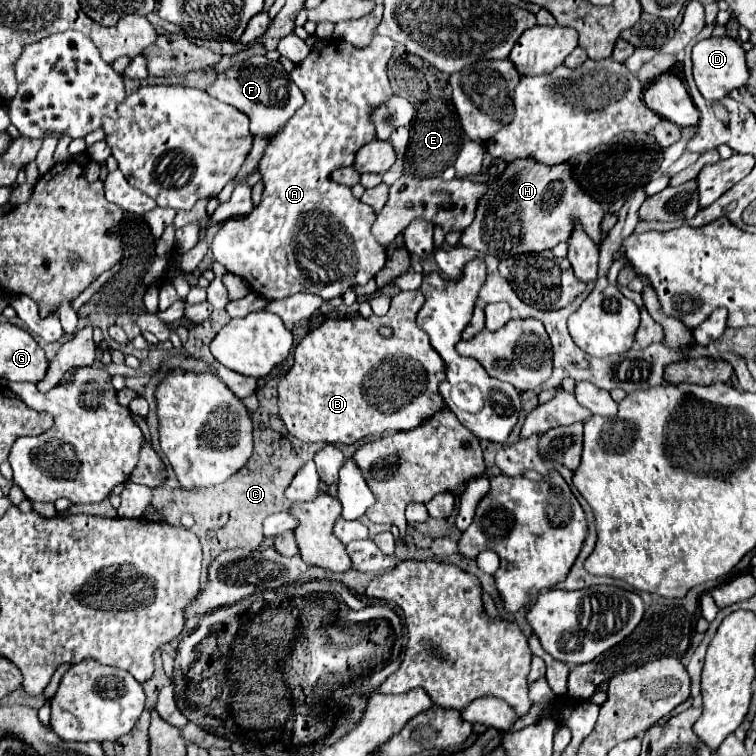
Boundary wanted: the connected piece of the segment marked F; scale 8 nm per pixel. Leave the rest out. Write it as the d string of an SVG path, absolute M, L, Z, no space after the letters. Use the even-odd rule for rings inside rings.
M254 55L246 63L236 63L230 69L218 73L218 79L206 91L222 103L234 105L246 113L250 117L250 131L256 137L274 137L300 109L300 105L304 105L304 95L290 79L282 63L272 61L266 55Z

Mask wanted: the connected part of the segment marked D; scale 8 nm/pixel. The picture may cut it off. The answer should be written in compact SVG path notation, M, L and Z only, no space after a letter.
M708 37L704 41L698 41L692 49L692 63L694 63L696 87L704 95L704 99L710 99L710 101L724 99L732 89L738 89L748 81L744 49L732 37Z

